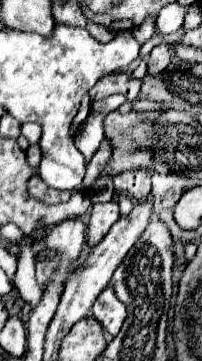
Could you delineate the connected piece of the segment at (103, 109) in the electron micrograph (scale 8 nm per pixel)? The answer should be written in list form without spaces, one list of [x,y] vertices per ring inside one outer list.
[[[114,94],[108,98],[102,99],[95,103],[92,108],[92,115],[99,115],[100,113],[108,114],[110,111],[117,109],[119,106],[127,102],[127,98],[122,94]]]

